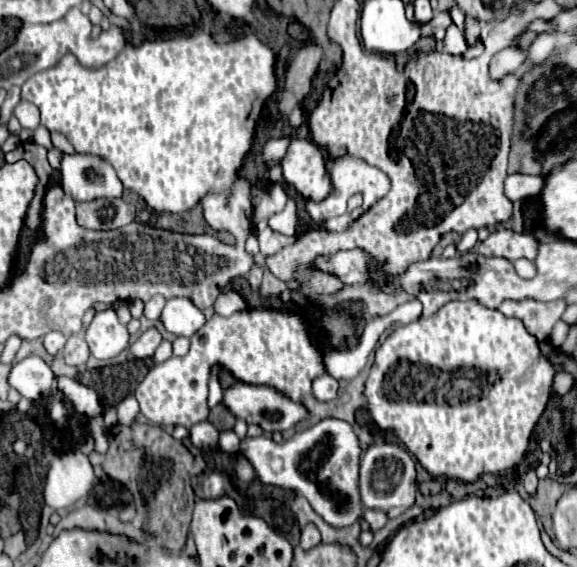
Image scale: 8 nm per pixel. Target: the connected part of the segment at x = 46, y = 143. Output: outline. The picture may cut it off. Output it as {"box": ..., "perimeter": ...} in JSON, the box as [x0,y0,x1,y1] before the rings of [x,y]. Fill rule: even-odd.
{"box":[22,126,52,148],"perimeter":[[[38,126],[36,130],[22,130],[22,140],[32,140],[36,144],[42,144],[44,148],[52,148],[52,140],[50,140],[50,132],[44,126]]]}

